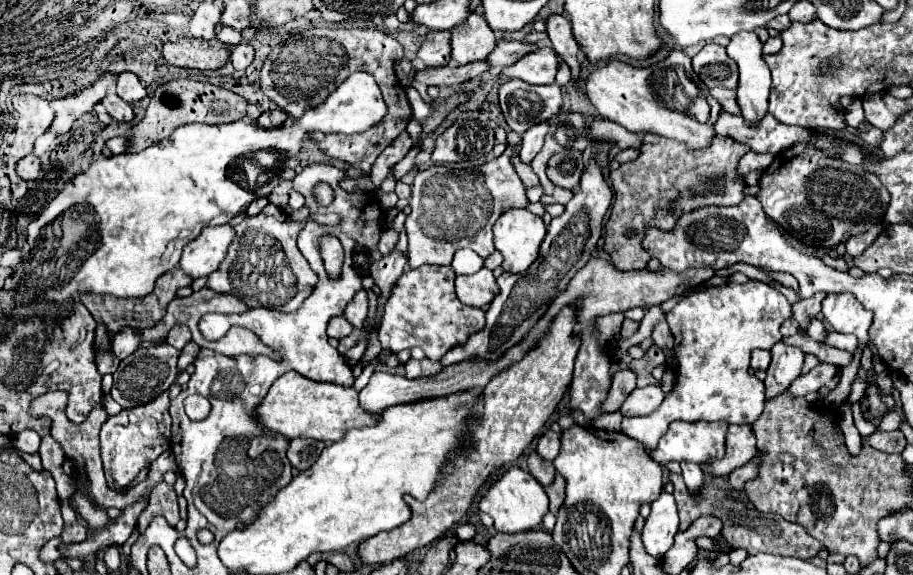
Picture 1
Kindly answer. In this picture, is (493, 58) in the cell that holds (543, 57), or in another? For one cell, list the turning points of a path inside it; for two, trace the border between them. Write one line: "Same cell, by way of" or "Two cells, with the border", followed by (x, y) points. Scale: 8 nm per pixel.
Two cells, with the border (500, 72), (504, 68), (516, 64), (522, 56), (525, 56), (528, 52), (533, 52), (537, 47)

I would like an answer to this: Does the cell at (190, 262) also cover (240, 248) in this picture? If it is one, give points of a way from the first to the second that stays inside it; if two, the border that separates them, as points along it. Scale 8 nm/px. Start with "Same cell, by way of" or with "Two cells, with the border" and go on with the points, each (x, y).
Two cells, with the border (207, 277), (214, 270), (218, 269), (222, 260), (226, 257), (228, 248), (235, 236), (234, 228)

